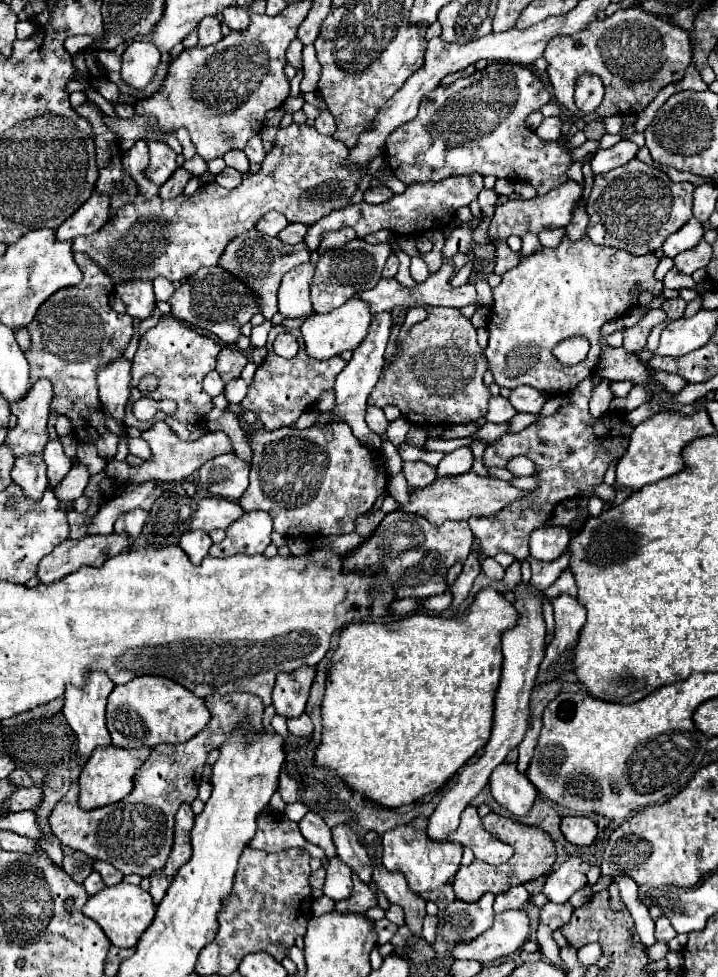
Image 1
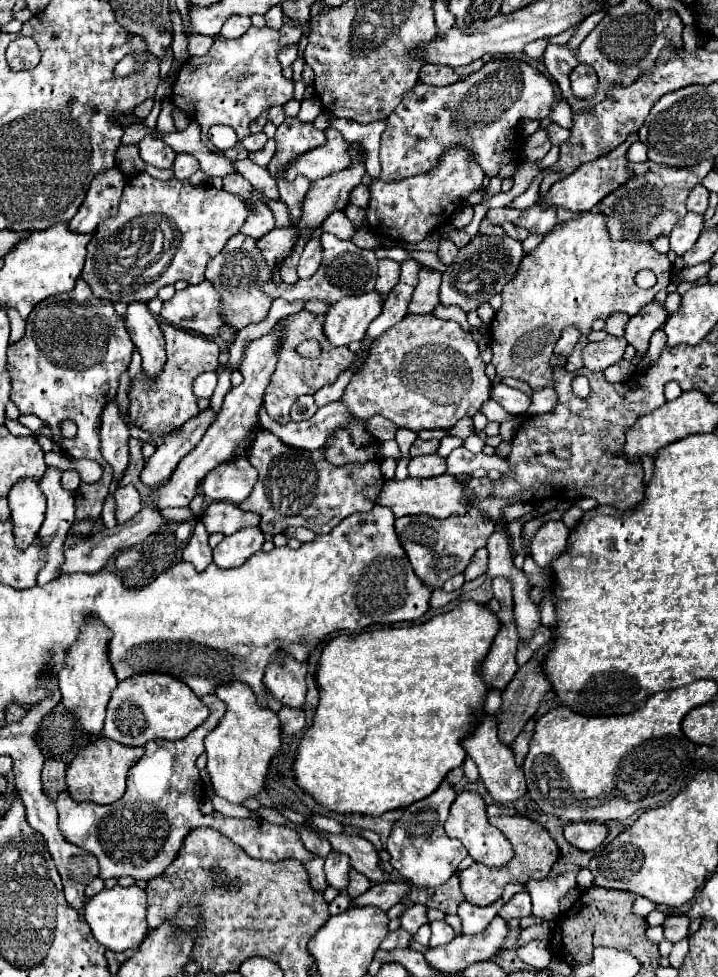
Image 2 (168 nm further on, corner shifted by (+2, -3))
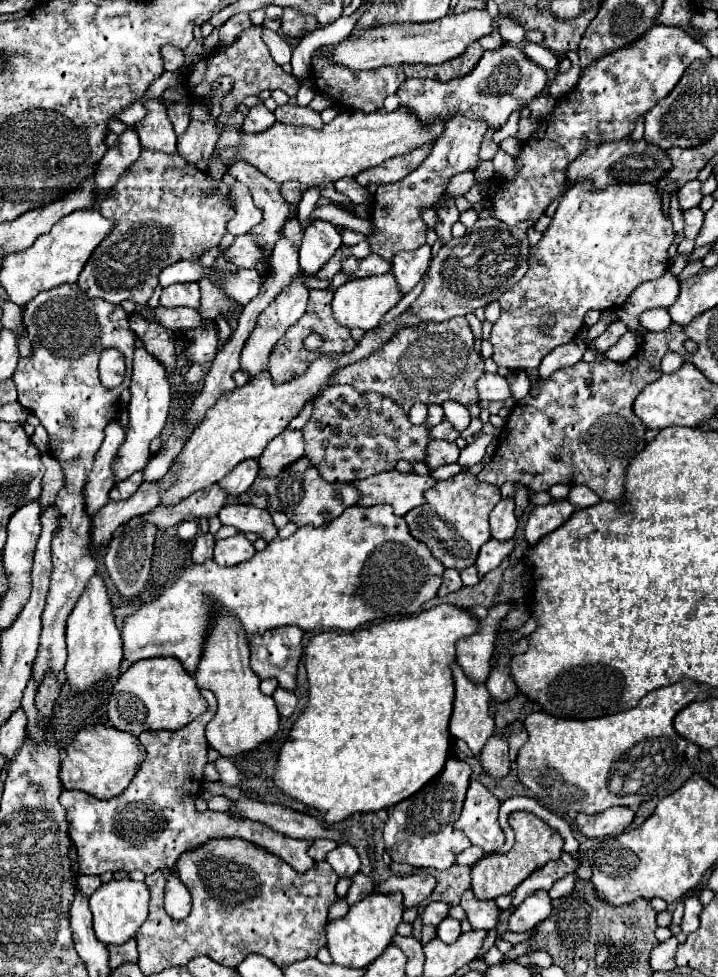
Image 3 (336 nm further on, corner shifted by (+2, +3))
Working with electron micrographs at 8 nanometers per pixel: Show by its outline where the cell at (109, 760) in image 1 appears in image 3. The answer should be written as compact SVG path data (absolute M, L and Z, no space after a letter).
M88 727L78 731L78 735L68 745L66 757L60 763L60 781L64 789L78 789L96 799L112 799L128 787L140 763L144 761L144 755L146 751L142 749L138 737L114 727Z

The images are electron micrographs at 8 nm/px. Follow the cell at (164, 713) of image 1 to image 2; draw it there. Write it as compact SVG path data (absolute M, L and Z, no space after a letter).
M142 673L128 677L122 681L110 697L106 721L104 721L104 737L118 741L122 745L144 745L146 741L156 739L184 739L190 731L202 725L208 717L208 707L194 695L194 691L172 679L172 675L160 673Z

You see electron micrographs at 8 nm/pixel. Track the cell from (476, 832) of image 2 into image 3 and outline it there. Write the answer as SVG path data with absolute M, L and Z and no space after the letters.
M472 779L460 819L454 823L472 845L478 845L486 855L496 853L504 845L504 833L498 825L500 801L478 781Z

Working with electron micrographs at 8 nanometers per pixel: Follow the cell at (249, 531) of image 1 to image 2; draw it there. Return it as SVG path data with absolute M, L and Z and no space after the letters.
M244 527L234 535L222 539L222 543L214 549L214 563L222 569L240 567L248 561L256 551L262 549L264 535L258 527Z

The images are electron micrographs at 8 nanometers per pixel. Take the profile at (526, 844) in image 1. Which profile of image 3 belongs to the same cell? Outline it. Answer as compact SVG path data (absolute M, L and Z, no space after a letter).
M518 811L508 817L508 823L516 835L516 843L508 853L494 853L484 855L474 867L472 867L472 891L478 899L496 899L504 893L512 893L516 885L520 885L532 871L544 867L548 861L556 861L562 855L562 837L550 829L542 819L538 819L532 813Z

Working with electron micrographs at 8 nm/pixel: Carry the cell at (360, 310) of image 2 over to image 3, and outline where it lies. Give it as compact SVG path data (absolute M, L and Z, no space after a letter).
M386 273L382 277L366 277L366 279L352 279L344 283L342 287L336 289L334 299L332 299L332 313L338 325L354 329L360 327L364 331L370 331L378 325L382 315L392 309L400 301L398 289L396 289L396 279L392 273Z

